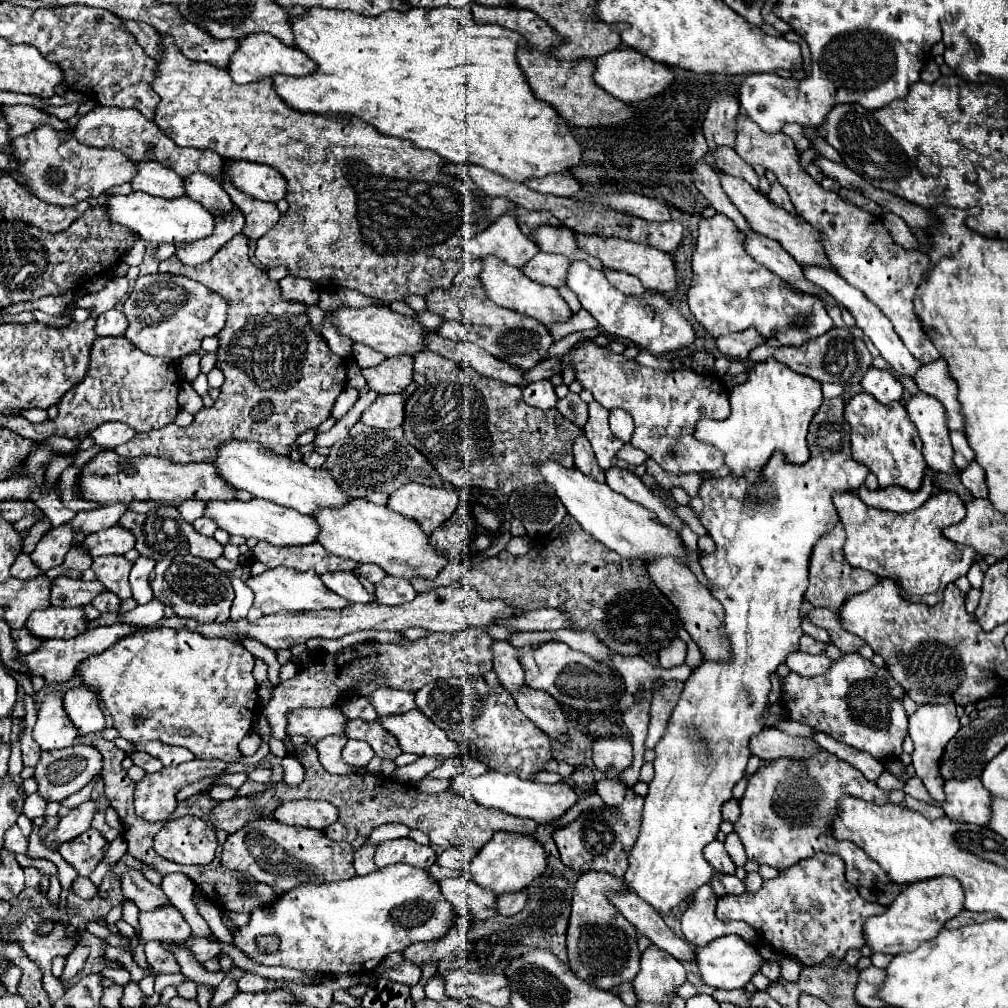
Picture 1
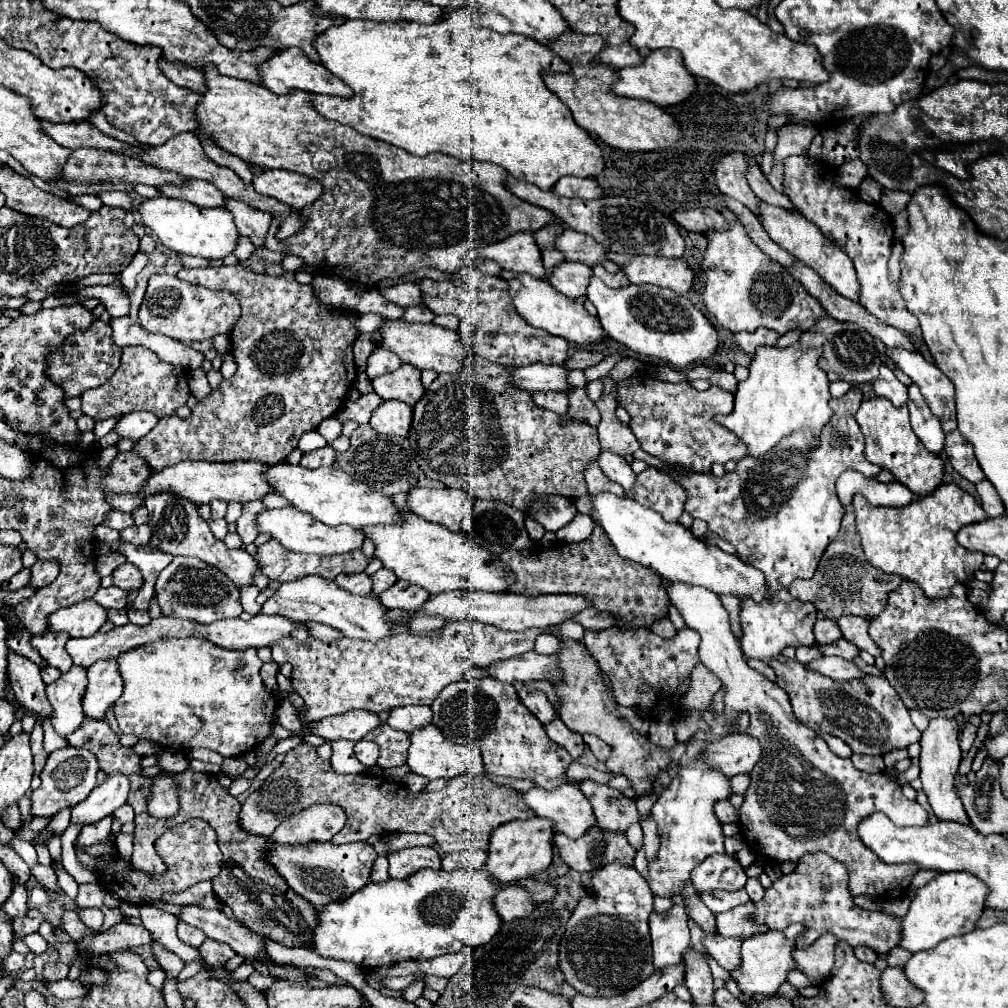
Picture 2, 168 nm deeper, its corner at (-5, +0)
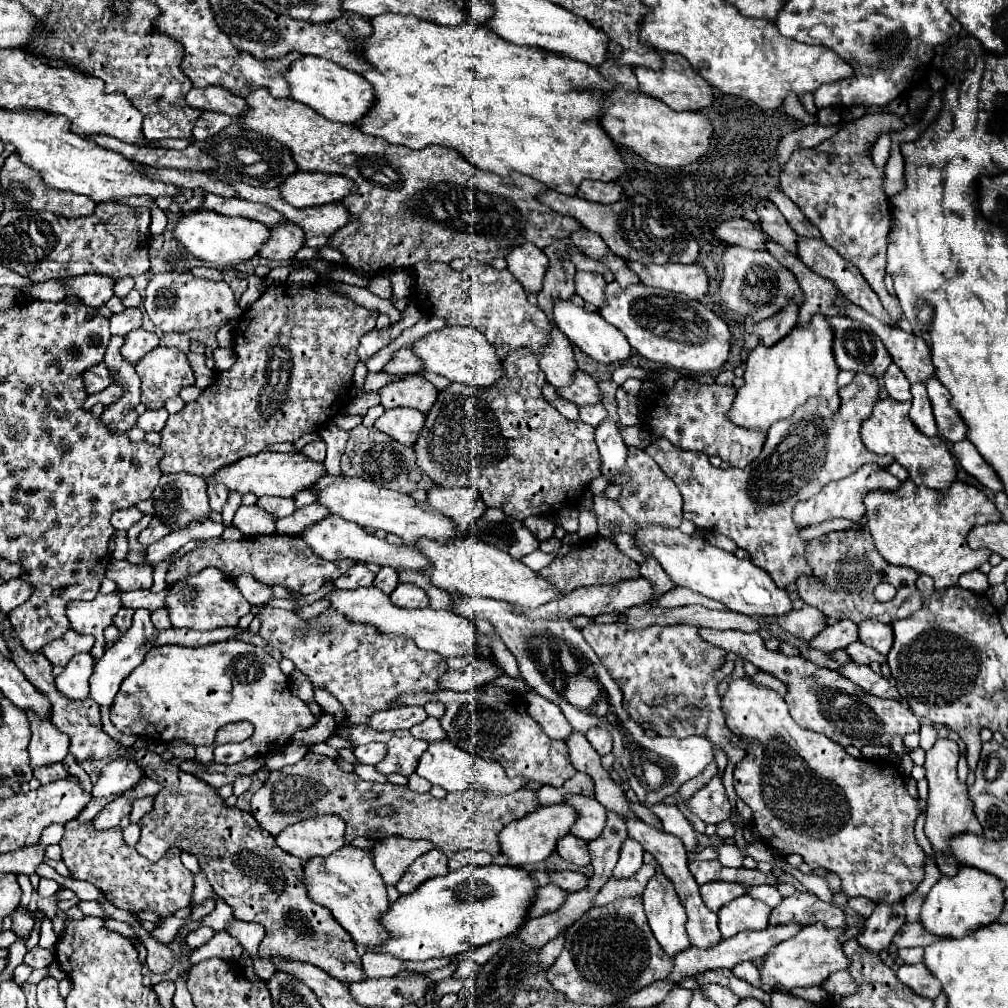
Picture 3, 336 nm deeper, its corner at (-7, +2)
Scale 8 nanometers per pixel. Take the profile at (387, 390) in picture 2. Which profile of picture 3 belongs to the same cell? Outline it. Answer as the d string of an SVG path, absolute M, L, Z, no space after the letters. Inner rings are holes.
M412 374L400 382L380 388L378 394L380 394L380 404L386 410L406 406L426 414L436 402L438 390L422 374Z

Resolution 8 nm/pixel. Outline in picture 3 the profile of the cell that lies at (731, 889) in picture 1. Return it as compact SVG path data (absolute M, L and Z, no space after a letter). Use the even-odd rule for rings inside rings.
M752 886L752 890L748 894L752 898L758 898L758 900L766 902L770 908L776 908L782 902L782 894L772 886Z

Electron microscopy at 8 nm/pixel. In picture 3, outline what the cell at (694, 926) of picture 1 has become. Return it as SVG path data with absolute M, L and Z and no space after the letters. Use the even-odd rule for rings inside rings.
M742 962L742 964L738 964L738 966L734 966L732 968L734 970L734 974L738 974L738 978L742 978L742 980L746 980L746 982L750 982L752 986L756 986L756 988L760 988L760 990L764 990L764 992L774 992L774 990L766 984L763 984L760 978L760 974L758 974L758 968L754 966L754 964L750 964L750 962Z

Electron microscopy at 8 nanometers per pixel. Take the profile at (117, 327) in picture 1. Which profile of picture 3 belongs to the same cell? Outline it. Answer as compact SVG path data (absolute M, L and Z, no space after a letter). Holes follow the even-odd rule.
M132 330L130 334L126 334L126 342L122 346L122 358L130 364L138 364L150 350L154 350L158 346L158 336L154 332L146 332L146 330Z

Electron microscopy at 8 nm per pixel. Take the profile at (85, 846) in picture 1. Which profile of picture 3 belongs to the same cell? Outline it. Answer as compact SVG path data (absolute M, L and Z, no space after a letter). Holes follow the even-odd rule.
M120 796L120 798L112 800L110 804L106 804L106 806L102 808L102 812L92 820L92 822L94 822L94 828L96 828L96 830L98 830L98 828L100 828L100 830L108 830L108 828L112 828L112 826L118 826L120 820L130 814L132 802L134 802L132 798Z

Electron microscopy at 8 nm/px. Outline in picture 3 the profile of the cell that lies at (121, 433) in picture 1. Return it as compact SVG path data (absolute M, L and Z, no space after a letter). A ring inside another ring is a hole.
M160 408L160 410L146 410L140 418L138 418L138 426L144 430L144 432L160 432L164 428L168 420L168 412L166 408Z

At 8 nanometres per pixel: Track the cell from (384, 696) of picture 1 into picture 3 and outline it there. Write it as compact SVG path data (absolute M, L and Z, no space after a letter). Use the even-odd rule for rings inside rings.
M426 718L426 722L414 726L410 730L410 734L414 738L420 738L420 740L426 740L426 742L440 742L440 740L446 740L446 732L442 730L440 722L436 718Z

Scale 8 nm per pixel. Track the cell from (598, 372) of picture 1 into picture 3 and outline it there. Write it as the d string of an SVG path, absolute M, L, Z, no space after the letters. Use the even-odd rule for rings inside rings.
M690 376L676 380L674 388L662 394L650 414L646 424L652 432L652 438L668 438L674 446L684 450L698 450L708 456L720 456L734 468L744 468L752 464L764 442L766 434L760 430L748 430L736 426L728 418L728 410L734 402L736 388L734 386L720 386L720 384L698 384Z

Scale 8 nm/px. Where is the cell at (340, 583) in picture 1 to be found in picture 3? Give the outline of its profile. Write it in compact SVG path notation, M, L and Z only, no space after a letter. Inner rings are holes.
M356 564L346 574L336 578L334 584L336 584L336 588L342 588L342 590L356 590L362 586L364 588L372 586L372 578L374 578L374 574L364 564Z

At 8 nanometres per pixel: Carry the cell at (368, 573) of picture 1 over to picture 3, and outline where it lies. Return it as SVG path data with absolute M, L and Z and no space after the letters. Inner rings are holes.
M380 568L380 572L374 578L374 586L380 588L384 594L392 594L398 586L398 572L390 568Z

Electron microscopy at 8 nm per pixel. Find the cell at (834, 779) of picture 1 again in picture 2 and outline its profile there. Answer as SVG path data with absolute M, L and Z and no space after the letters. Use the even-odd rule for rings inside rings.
M670 582L666 592L686 626L700 634L700 662L726 686L724 704L728 716L748 712L750 728L746 734L764 740L764 756L750 772L752 784L746 790L740 808L740 830L750 850L778 864L798 862L810 852L826 852L848 868L852 896L886 896L888 900L904 896L904 890L908 890L918 868L912 868L912 864L884 864L860 844L856 828L862 816L878 810L890 820L896 820L896 824L926 826L928 812L918 802L908 800L902 794L902 788L886 774L866 774L856 770L850 758L836 756L814 730L796 720L786 692L746 664L740 640L730 628L728 610L714 592L686 582ZM782 828L792 828L794 836Z

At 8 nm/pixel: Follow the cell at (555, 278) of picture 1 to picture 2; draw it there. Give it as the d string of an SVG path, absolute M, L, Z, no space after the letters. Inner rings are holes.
M562 262L550 272L548 284L554 286L564 296L578 298L584 296L584 288L588 286L590 274L592 270L580 262Z

